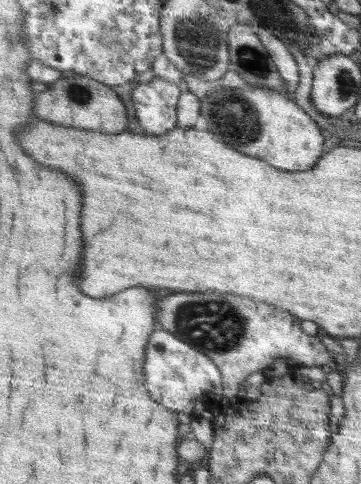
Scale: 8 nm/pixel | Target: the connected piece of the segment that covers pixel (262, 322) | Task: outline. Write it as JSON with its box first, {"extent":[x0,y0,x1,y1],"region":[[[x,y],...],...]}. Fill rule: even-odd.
{"extent":[154,293,327,395],"region":[[[174,293],[154,306],[159,327],[172,332],[210,356],[222,375],[223,395],[237,393],[237,385],[273,361],[296,362],[307,367],[327,366],[327,349],[317,337],[301,331],[299,316],[263,301],[229,293]]]}

